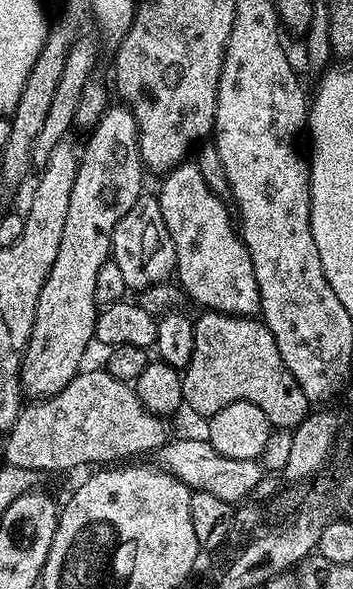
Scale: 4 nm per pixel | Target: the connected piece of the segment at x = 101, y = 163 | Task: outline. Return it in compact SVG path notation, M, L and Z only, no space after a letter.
M118 104L108 105L107 110L99 118L99 123L90 131L91 134L87 138L87 151L82 151L79 159L79 167L77 168L77 176L73 180L73 193L69 196L69 212L65 212L65 232L61 236L61 248L57 248L57 260L53 260L53 268L49 272L49 276L45 280L45 284L41 288L41 296L37 300L37 312L33 320L33 332L27 341L27 348L23 353L23 363L19 369L19 384L28 399L38 400L51 398L55 393L59 393L71 380L73 380L81 370L83 365L83 357L87 354L87 349L93 346L95 337L95 320L97 317L97 307L95 304L95 291L97 281L97 268L101 268L101 264L105 264L111 258L111 237L117 228L117 224L121 220L121 216L125 216L125 212L129 212L129 208L133 208L133 204L137 204L137 200L145 193L143 186L143 174L145 175L145 167L141 159L139 159L139 133L137 132L137 120L133 116L133 112L128 110L126 105Z

